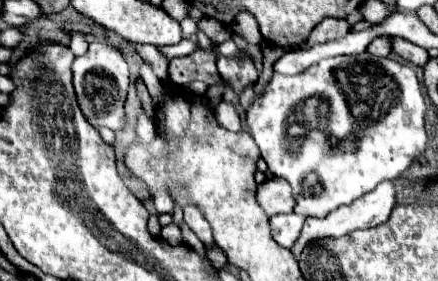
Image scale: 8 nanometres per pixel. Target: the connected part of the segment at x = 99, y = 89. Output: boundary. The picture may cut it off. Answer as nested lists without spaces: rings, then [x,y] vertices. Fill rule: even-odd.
[[[99,40],[91,42],[89,52],[85,56],[75,58],[73,62],[73,84],[75,84],[79,106],[95,128],[107,126],[113,132],[123,128],[123,122],[125,122],[123,104],[127,98],[127,88],[129,88],[129,64],[125,62],[117,46],[99,42]]]

